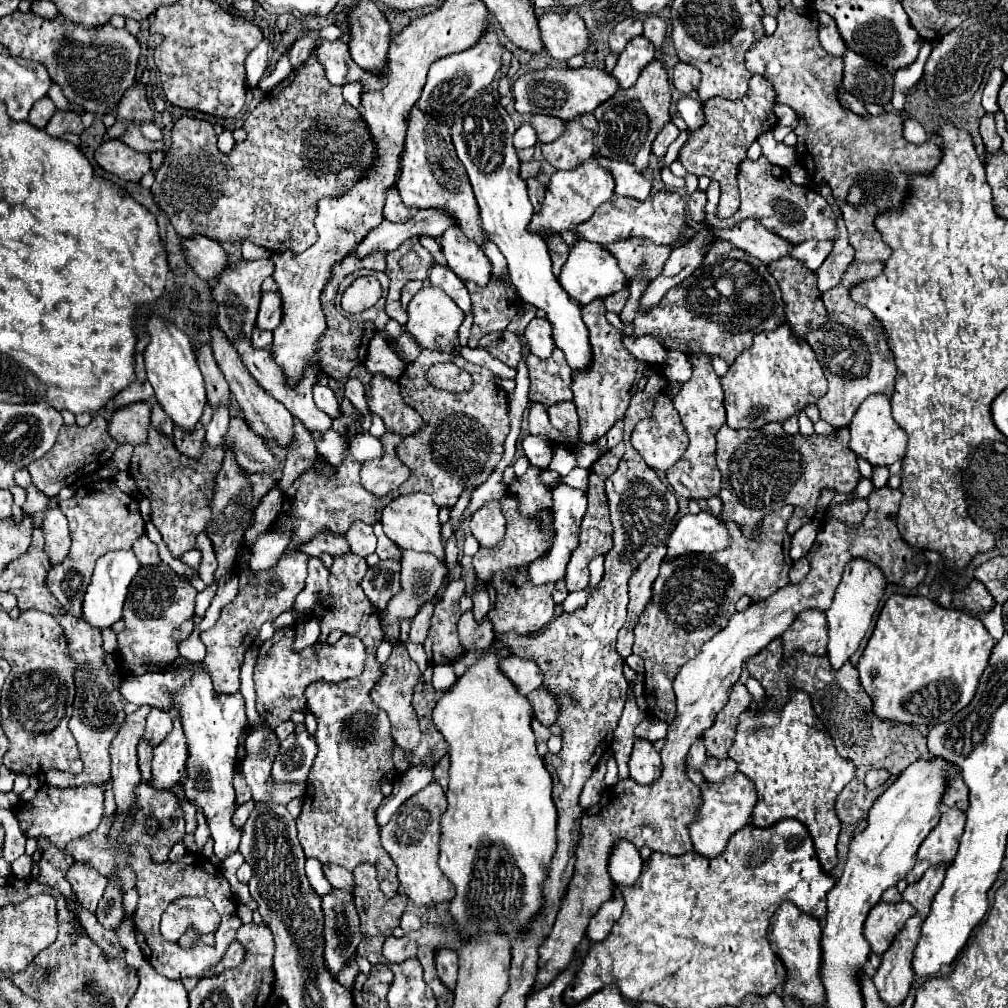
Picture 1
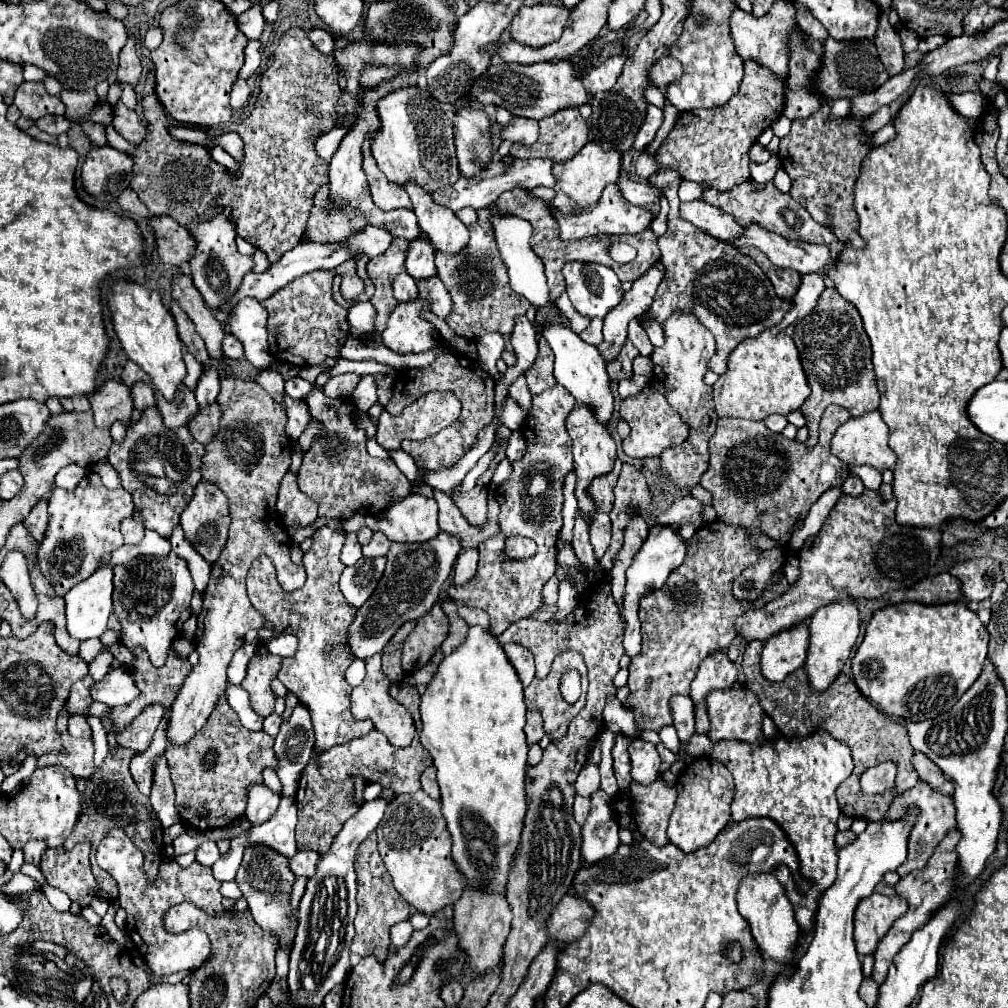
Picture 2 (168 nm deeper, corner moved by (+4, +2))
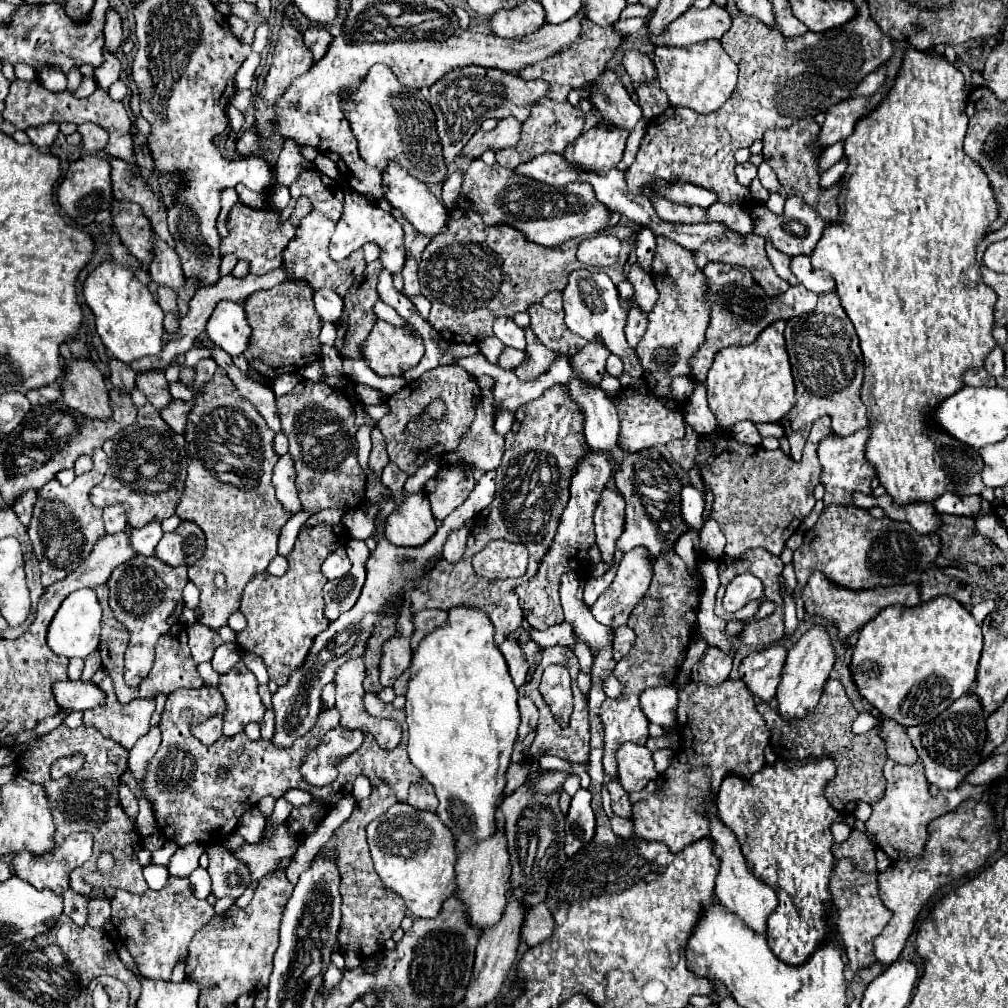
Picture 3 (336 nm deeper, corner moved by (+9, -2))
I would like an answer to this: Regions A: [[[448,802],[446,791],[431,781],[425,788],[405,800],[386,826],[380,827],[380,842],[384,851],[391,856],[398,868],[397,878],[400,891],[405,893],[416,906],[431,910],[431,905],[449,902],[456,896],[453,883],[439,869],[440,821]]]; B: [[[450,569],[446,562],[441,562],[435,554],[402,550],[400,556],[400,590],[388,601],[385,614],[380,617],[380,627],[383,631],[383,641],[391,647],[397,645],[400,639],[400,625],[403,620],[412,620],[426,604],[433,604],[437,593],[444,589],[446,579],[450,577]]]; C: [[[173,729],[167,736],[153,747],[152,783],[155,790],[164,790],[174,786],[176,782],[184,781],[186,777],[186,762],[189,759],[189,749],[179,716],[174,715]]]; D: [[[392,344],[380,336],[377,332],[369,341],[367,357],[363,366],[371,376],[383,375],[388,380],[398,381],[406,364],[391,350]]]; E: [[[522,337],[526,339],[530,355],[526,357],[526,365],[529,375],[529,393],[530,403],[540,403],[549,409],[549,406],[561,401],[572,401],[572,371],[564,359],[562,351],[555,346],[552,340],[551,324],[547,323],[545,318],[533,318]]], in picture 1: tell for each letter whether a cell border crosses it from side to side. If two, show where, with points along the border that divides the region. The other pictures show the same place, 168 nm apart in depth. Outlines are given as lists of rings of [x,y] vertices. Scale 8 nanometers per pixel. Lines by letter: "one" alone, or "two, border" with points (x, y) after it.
A: one
B: one
C: one
D: one
E: two, border (556, 347), (545, 358), (540, 358), (534, 354), (530, 355)

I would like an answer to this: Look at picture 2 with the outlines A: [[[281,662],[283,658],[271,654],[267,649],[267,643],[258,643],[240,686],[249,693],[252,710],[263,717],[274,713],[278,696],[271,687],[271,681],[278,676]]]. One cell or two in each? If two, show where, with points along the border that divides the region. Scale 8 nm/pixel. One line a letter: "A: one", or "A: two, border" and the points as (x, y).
A: one

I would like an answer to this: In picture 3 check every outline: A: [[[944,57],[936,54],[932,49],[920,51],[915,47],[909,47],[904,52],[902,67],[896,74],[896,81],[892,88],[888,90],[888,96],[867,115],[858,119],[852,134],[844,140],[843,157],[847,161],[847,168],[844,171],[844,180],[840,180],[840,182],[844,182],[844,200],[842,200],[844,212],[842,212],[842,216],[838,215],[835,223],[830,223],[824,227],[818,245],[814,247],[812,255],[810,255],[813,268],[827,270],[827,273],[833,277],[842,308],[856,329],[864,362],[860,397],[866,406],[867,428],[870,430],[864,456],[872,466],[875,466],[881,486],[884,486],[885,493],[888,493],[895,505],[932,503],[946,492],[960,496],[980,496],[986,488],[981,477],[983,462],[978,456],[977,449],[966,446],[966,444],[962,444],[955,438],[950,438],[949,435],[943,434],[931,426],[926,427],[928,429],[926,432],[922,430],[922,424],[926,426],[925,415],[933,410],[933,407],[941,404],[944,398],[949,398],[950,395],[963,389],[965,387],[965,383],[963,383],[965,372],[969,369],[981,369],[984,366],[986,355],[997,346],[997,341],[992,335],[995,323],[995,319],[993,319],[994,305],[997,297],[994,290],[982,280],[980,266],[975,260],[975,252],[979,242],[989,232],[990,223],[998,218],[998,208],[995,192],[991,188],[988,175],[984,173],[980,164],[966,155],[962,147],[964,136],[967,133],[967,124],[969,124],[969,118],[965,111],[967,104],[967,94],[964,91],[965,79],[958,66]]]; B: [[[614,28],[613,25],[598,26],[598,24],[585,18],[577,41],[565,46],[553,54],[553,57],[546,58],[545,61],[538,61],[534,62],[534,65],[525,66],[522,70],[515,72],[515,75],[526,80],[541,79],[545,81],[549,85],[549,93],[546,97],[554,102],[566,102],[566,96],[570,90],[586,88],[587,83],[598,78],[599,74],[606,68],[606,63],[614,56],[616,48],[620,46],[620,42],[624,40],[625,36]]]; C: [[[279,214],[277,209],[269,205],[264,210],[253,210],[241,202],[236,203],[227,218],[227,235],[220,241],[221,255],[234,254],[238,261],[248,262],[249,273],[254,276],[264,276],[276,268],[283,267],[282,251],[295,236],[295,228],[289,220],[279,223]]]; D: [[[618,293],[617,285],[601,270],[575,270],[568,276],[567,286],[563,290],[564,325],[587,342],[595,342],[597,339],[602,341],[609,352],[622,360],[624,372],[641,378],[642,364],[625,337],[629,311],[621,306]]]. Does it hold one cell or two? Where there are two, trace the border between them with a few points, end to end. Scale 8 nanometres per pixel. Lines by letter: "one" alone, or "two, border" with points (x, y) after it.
A: one
B: one
C: one
D: one

